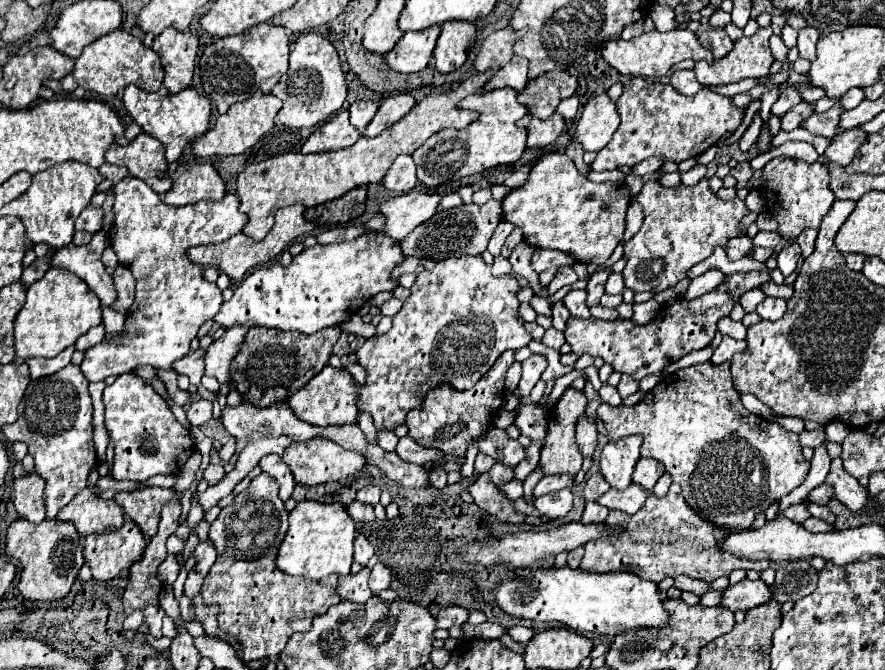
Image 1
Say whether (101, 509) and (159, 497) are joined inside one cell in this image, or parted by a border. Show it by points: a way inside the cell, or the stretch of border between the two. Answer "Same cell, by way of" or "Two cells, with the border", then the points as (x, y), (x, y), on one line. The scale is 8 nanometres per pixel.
Two cells, with the border (113, 499), (123, 506), (126, 518)

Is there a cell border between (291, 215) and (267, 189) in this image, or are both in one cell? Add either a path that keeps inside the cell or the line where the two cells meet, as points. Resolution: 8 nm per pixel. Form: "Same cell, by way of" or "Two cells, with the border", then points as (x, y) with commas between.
Two cells, with the border (241, 233), (244, 233), (253, 241), (263, 240), (272, 229), (278, 210), (297, 203), (303, 204), (306, 208)

